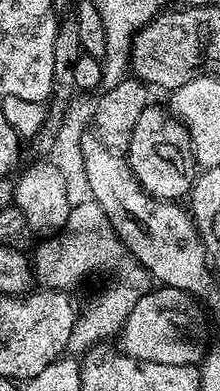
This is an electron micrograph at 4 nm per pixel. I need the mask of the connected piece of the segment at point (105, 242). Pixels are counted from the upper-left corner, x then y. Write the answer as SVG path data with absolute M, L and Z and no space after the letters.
M93 199L70 207L67 222L60 231L42 240L45 241L34 247L36 250L35 254L32 253L31 263L36 281L46 289L70 291L95 272L115 270L113 282L78 313L65 347L65 352L72 357L86 355L101 340L116 337L120 333L135 304L151 290L152 277L126 250L125 244L115 234L107 214L103 213L103 208Z

